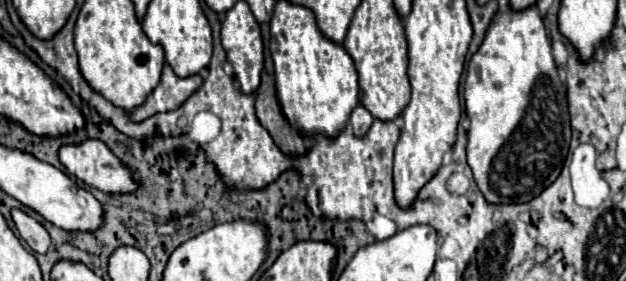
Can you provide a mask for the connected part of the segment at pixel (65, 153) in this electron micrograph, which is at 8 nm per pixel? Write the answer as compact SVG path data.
M87 138L79 144L65 144L59 148L59 162L67 168L69 174L73 174L75 178L83 180L85 184L101 190L101 192L109 192L109 194L127 194L133 192L137 188L137 184L133 182L133 178L129 176L129 170L113 156L113 152L101 142L101 140L93 140Z

